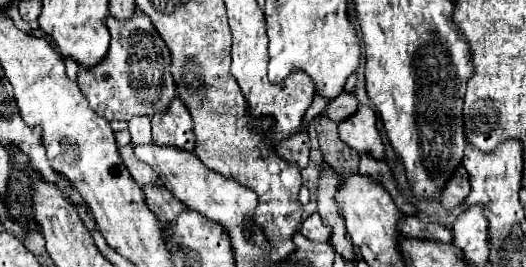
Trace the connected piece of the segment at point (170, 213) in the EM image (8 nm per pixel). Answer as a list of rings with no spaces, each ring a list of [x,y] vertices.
[[[144,187],[144,195],[146,195],[146,203],[148,207],[164,221],[164,223],[174,223],[174,219],[178,219],[178,215],[182,211],[186,211],[186,205],[180,203],[178,199],[174,199],[172,193],[168,193],[168,189],[164,187]]]

